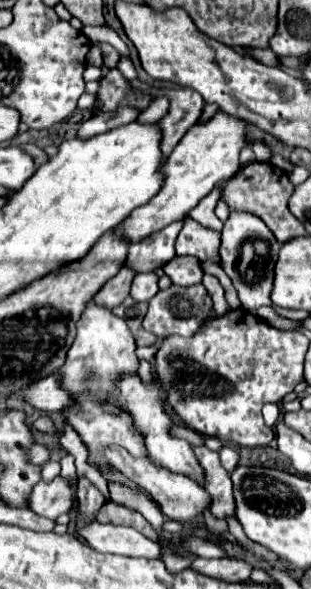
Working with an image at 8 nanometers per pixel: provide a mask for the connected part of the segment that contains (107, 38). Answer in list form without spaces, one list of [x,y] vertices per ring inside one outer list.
[[[84,25],[82,31],[86,33],[86,37],[90,41],[104,41],[104,43],[110,43],[116,51],[120,51],[122,57],[130,57],[130,49],[128,45],[118,37],[118,33],[114,29],[108,29],[108,27],[90,27],[90,25]]]

